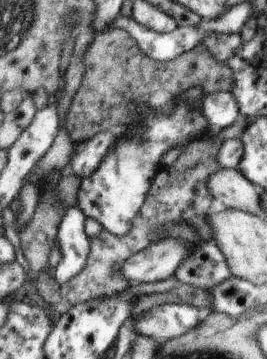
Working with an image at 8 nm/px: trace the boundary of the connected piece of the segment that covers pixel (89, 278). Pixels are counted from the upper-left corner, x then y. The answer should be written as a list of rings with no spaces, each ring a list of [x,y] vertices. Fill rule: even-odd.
[[[213,137],[193,140],[184,147],[184,152],[176,158],[176,162],[172,164],[172,168],[168,168],[168,172],[166,172],[166,168],[156,172],[149,188],[150,194],[147,194],[144,204],[142,204],[140,210],[138,210],[138,214],[136,214],[134,220],[132,220],[130,232],[128,232],[126,236],[118,238],[118,236],[114,236],[114,234],[110,234],[108,230],[102,228],[102,232],[98,234],[98,238],[89,240],[90,252],[88,252],[88,258],[86,258],[86,266],[84,266],[72,280],[68,280],[66,284],[60,285],[60,294],[63,300],[70,303],[73,307],[74,305],[86,302],[86,300],[90,300],[90,298],[106,297],[122,293],[129,286],[126,278],[122,276],[122,266],[137,252],[148,248],[152,243],[160,242],[168,238],[168,236],[164,236],[164,232],[162,232],[162,226],[164,226],[166,222],[202,224],[208,214],[208,210],[210,210],[210,204],[212,204],[213,199],[212,194],[208,192],[206,182],[208,182],[208,178],[210,178],[212,174],[216,174],[216,172],[221,169],[220,164],[216,162],[216,156],[218,156],[218,150],[220,150],[222,143],[222,140],[216,142]]]

